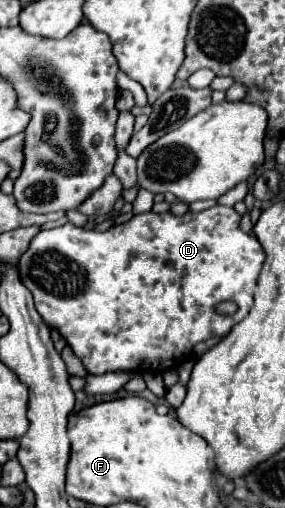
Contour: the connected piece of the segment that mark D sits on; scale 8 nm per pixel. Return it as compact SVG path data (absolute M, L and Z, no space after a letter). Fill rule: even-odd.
M214 205L200 213L188 211L182 217L170 211L148 211L104 233L66 223L40 231L32 239L18 263L18 273L22 283L32 291L42 319L60 331L88 373L166 371L186 359L196 343L226 335L252 307L256 279L264 263L264 249L256 237L240 231L240 219L232 207ZM222 301L234 301L238 311L232 317L218 315L214 307Z

